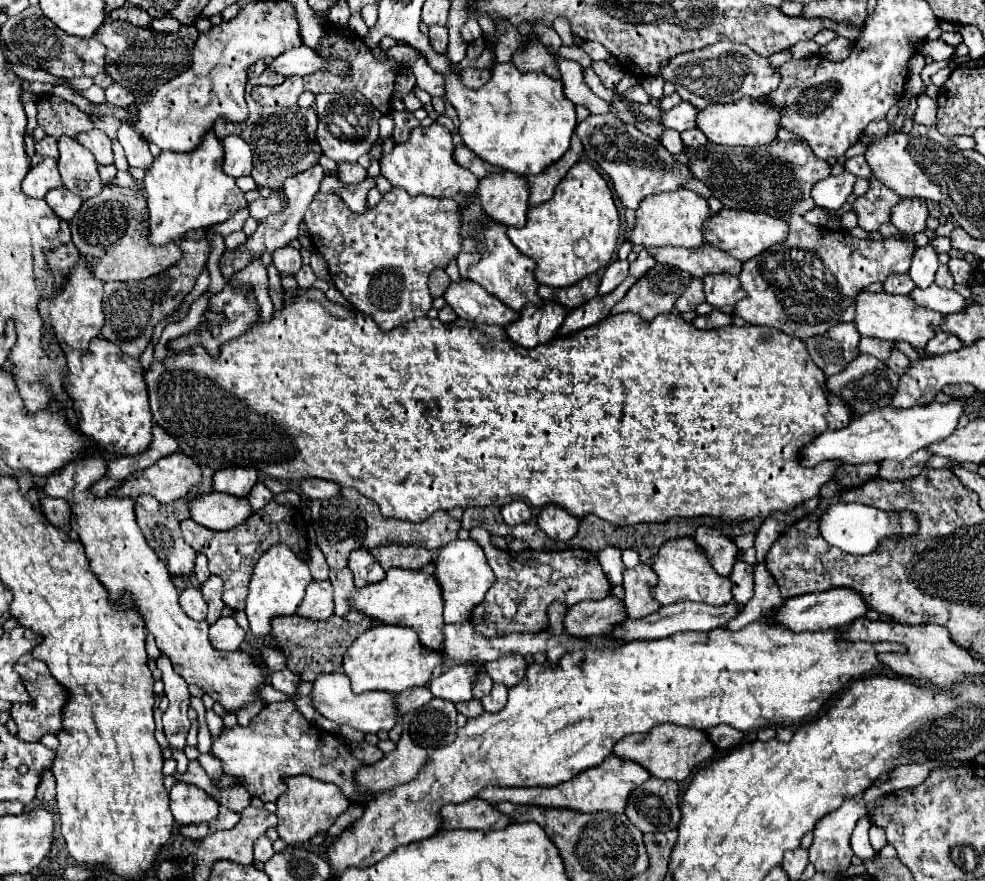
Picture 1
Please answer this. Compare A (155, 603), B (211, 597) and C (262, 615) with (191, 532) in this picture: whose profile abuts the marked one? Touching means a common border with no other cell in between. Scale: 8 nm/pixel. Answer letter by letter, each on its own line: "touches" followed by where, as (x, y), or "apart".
A: apart
B: touches (222, 588)
C: touches (259, 558)

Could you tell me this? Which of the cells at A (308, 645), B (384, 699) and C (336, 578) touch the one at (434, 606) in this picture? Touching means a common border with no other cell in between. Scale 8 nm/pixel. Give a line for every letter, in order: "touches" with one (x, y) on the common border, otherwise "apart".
A: touches (363, 614)
B: apart
C: touches (348, 599)

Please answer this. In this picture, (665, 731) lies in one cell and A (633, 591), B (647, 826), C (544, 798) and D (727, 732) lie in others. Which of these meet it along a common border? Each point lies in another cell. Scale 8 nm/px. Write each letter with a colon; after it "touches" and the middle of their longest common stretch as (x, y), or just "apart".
A: apart
B: touches (664, 778)
C: touches (633, 762)
D: touches (710, 741)

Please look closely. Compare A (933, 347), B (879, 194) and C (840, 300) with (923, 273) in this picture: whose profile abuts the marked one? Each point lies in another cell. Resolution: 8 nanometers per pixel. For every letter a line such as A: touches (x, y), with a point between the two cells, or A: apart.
A: apart
B: apart
C: touches (911, 260)

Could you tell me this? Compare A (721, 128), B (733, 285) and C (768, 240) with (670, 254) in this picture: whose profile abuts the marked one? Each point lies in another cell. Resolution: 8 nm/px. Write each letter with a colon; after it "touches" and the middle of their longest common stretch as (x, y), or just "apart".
A: apart
B: touches (719, 272)
C: touches (723, 250)

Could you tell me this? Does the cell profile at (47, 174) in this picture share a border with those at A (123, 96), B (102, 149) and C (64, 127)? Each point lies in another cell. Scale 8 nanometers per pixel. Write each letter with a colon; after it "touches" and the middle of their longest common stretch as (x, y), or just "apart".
A: apart
B: apart
C: apart

